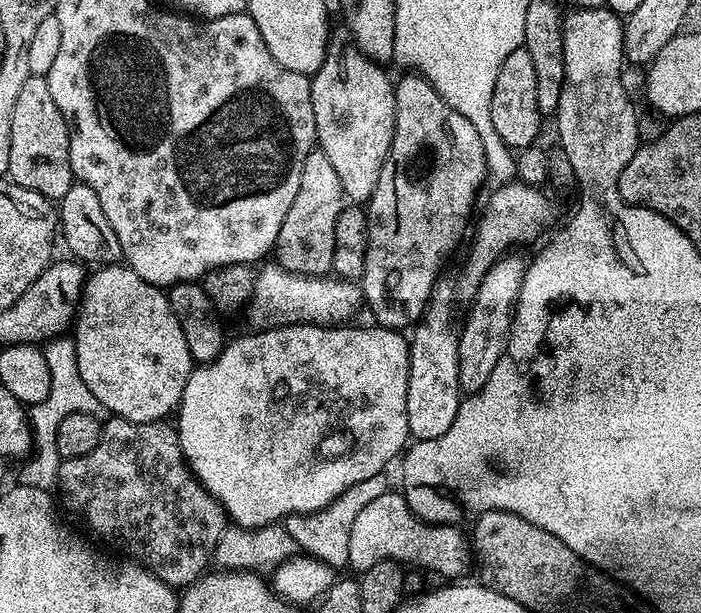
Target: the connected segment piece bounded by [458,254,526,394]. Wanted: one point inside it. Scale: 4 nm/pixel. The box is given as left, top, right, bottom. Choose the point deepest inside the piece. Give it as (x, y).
(484, 338)

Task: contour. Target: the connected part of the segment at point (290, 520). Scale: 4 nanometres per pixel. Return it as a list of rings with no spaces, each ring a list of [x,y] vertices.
[[[381,474],[374,478],[366,478],[366,482],[358,482],[354,486],[350,486],[337,500],[330,502],[330,506],[326,506],[322,510],[286,517],[282,521],[283,526],[290,534],[290,538],[294,538],[297,549],[303,555],[312,556],[324,564],[329,564],[333,570],[344,568],[350,558],[349,537],[350,530],[353,529],[354,518],[374,498],[381,497],[384,492],[389,491],[390,484],[386,477],[387,475]]]

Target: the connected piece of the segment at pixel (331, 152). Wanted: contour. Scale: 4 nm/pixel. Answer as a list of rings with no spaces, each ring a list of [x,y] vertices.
[[[341,30],[331,33],[322,66],[310,77],[318,151],[326,154],[326,158],[333,164],[334,171],[338,173],[338,182],[342,182],[345,197],[351,203],[361,206],[367,205],[378,187],[378,178],[382,178],[382,166],[386,166],[386,158],[394,142],[396,89],[393,77],[388,77],[384,71],[375,60],[362,54],[362,50],[353,42],[347,31]]]

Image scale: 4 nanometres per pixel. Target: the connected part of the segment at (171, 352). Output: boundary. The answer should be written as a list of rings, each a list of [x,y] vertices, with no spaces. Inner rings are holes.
[[[105,264],[84,281],[84,295],[80,298],[80,310],[74,321],[78,373],[91,394],[112,416],[121,416],[135,424],[155,420],[163,421],[180,406],[182,390],[194,376],[194,361],[190,346],[178,326],[178,318],[170,306],[167,295],[150,282],[138,278],[134,270],[119,264]]]

